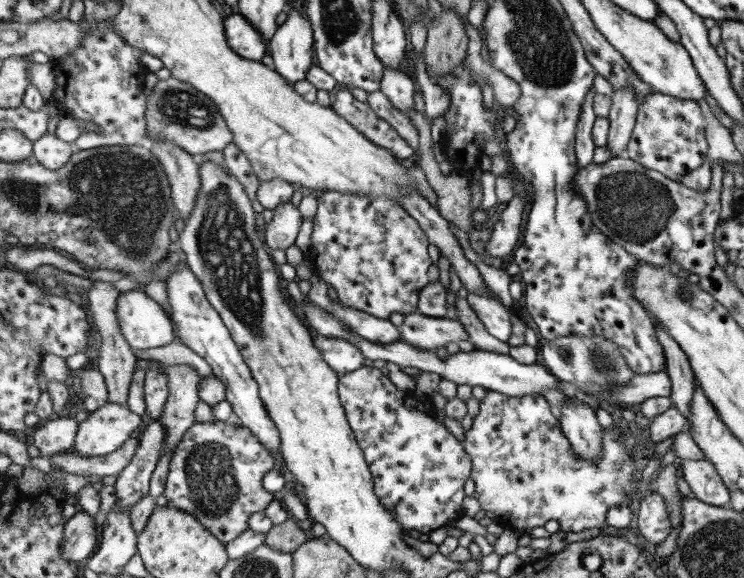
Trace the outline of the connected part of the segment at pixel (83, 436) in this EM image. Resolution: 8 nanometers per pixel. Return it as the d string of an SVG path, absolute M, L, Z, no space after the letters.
M107 401L98 411L93 411L81 421L73 449L85 457L110 455L123 448L131 437L140 434L147 419L133 412L127 404Z

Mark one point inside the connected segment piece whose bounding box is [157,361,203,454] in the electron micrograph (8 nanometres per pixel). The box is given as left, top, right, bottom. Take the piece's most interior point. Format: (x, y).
(179, 415)

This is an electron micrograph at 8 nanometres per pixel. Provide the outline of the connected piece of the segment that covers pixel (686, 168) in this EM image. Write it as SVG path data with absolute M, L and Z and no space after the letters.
M655 91L644 101L639 107L626 156L644 168L659 171L663 176L679 183L681 176L699 168L707 160L703 116L693 100L680 100Z

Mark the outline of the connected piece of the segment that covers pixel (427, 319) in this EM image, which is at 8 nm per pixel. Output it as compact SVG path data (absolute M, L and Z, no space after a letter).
M415 312L406 315L400 326L403 341L421 349L434 351L439 346L447 346L447 342L471 342L467 328L458 318L425 316Z

